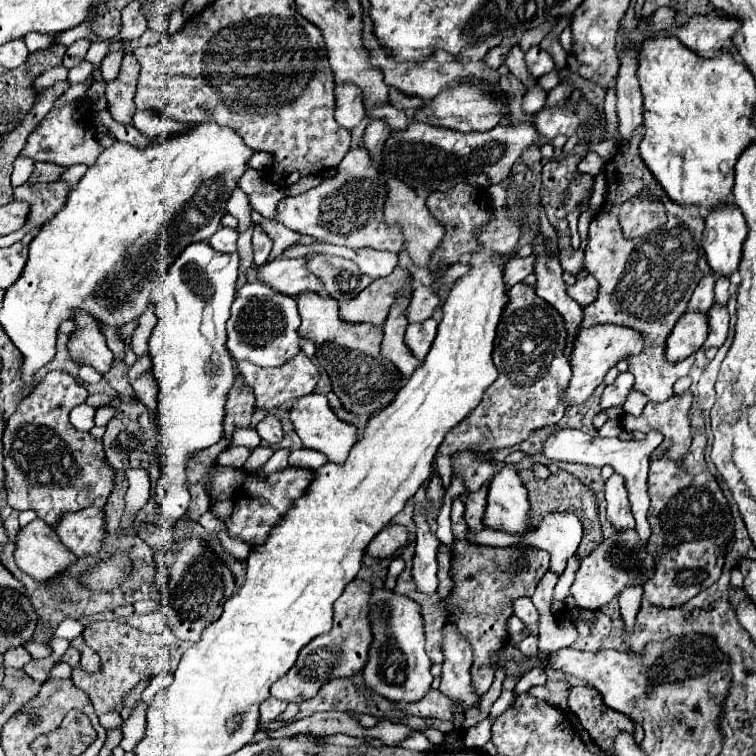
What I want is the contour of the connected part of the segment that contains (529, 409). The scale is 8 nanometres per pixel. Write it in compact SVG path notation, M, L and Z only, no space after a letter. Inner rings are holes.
M513 285L509 297L511 301L501 317L493 349L499 377L485 391L485 401L449 433L441 447L443 455L453 455L463 449L487 453L491 449L515 447L529 439L533 431L557 425L565 415L567 403L561 401L561 395L571 377L571 365L565 357L565 323L531 285Z

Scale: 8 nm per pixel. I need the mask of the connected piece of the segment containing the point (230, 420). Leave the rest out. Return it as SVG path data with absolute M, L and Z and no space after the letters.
M237 377L233 391L229 391L227 399L227 415L225 415L225 435L231 437L235 429L247 427L251 423L253 415L253 395L249 391L237 389L241 385L241 377Z

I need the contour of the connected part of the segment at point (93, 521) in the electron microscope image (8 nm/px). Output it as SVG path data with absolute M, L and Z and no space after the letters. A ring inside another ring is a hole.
M87 507L77 513L65 513L55 531L61 537L61 543L77 557L97 555L107 531L107 513L95 507Z

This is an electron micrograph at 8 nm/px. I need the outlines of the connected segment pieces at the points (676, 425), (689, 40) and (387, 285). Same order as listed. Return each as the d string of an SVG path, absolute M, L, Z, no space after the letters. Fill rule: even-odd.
M685 393L681 397L671 397L665 403L647 403L641 417L623 415L623 427L627 431L661 431L665 435L665 441L661 447L653 453L663 455L669 453L673 459L681 459L691 445L691 427L689 427L689 407L691 407L693 395Z
M715 15L713 19L691 17L675 35L699 57L715 57L717 51L731 47L731 35L739 29L739 25L739 21L723 15Z
M395 267L389 277L375 279L369 289L361 291L353 301L339 305L339 319L345 323L371 323L383 325L393 303L395 293L405 289L405 295L411 295L411 275L407 269Z

